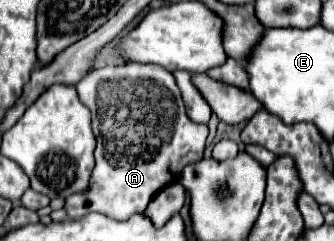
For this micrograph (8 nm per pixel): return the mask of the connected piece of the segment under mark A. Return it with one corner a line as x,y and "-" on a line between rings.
135,62
109,64
91,70
77,84
77,92
93,114
97,148
89,188
65,200
65,212
71,220
79,220
91,212
127,220
143,212
149,200
175,180
187,164
203,158
207,126
189,120
175,78
165,68

